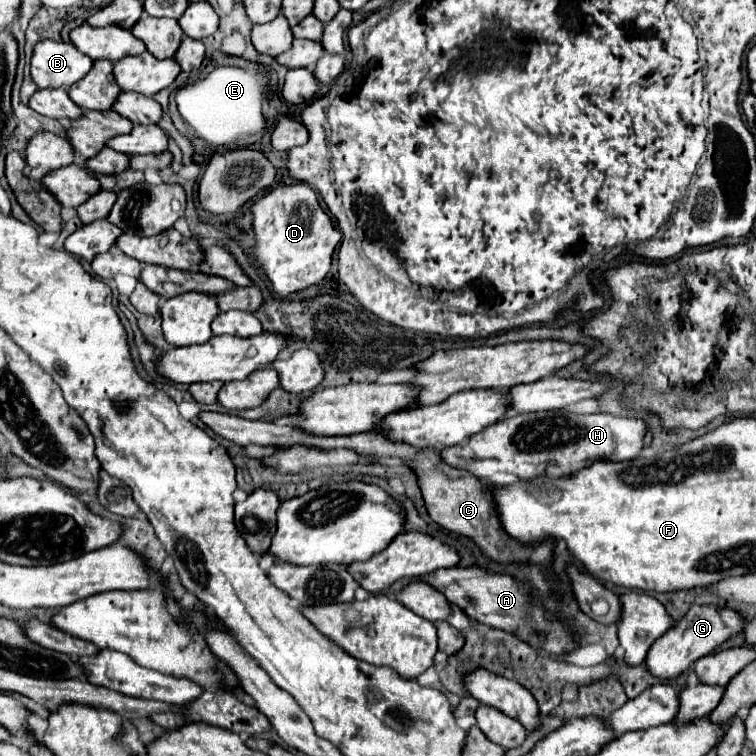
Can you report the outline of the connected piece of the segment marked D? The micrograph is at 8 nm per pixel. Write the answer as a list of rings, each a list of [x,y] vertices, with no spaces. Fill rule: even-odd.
[[[307,184],[277,186],[251,206],[255,232],[255,264],[271,282],[277,298],[317,286],[331,268],[331,256],[341,240],[327,212],[319,206],[317,194]]]

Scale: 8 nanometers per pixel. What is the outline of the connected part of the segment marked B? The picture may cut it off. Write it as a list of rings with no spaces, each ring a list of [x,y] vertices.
[[[41,40],[35,46],[33,58],[31,58],[31,80],[37,84],[37,88],[69,88],[69,84],[75,84],[85,72],[89,72],[93,60],[89,56],[81,54],[71,42],[55,42],[55,40]]]

